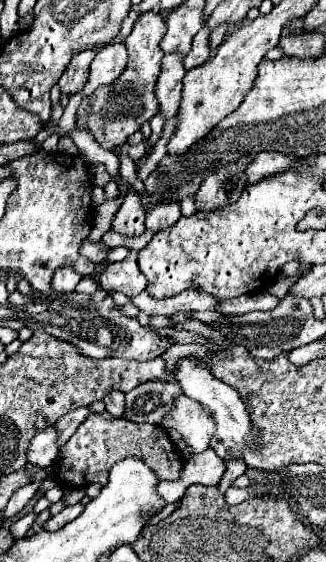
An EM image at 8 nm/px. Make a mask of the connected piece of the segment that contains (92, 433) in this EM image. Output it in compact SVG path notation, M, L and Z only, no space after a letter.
M103 411L103 413L91 413L87 421L83 421L79 429L73 433L73 437L61 447L53 479L57 481L59 487L67 485L71 489L85 487L91 483L105 486L111 467L123 457L143 457L143 461L147 461L147 465L153 467L153 471L161 479L167 481L179 479L179 473L185 465L183 455L177 451L177 447L169 439L167 429L163 429L161 425L151 425L151 423L137 425L133 421L109 417L109 413Z

